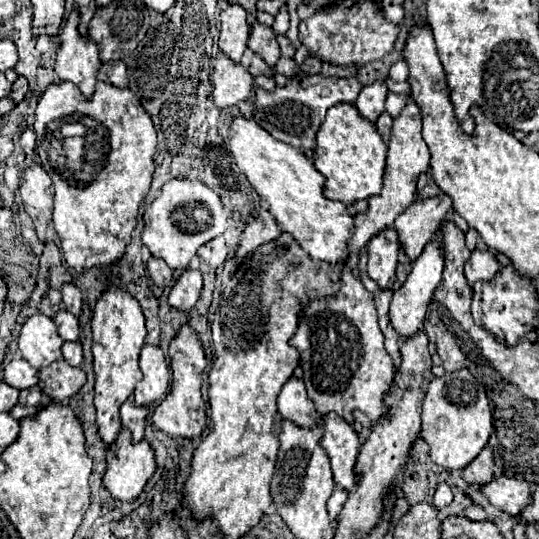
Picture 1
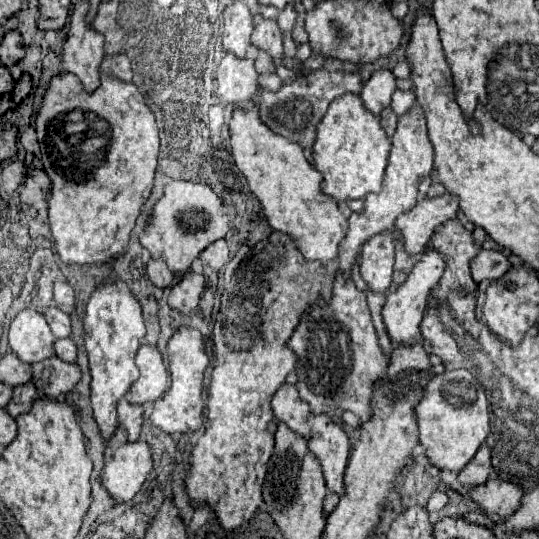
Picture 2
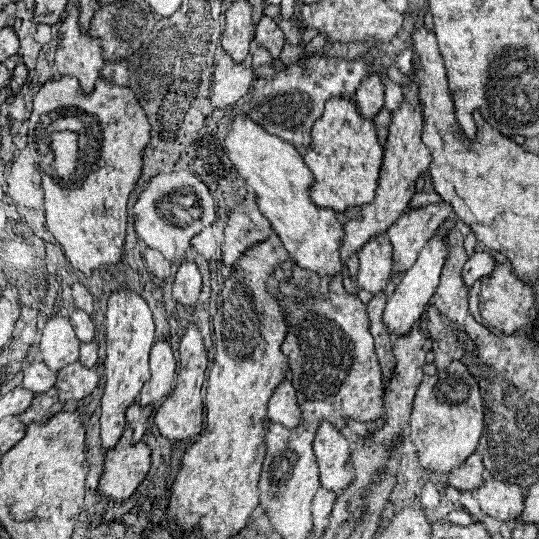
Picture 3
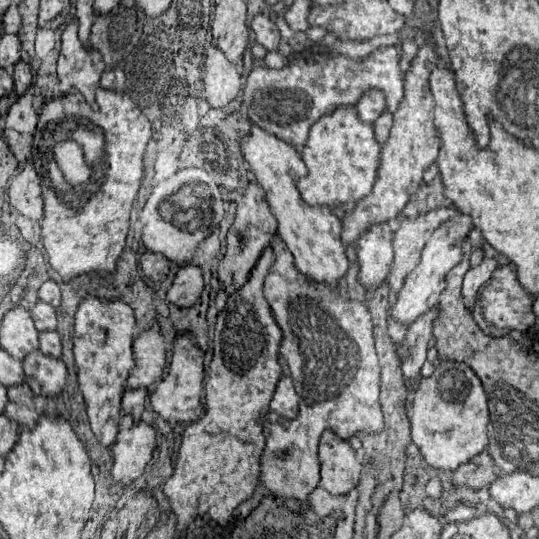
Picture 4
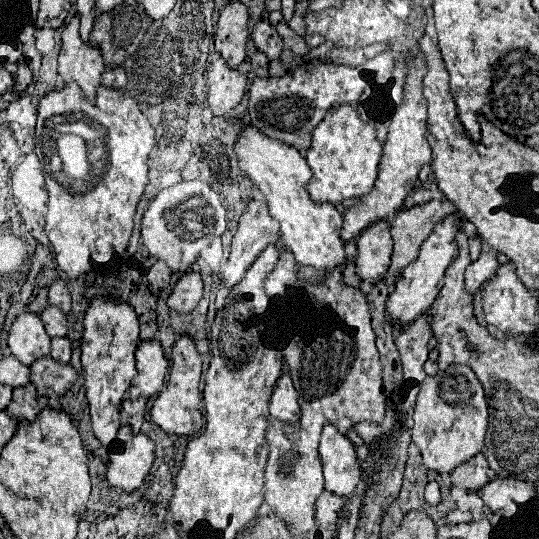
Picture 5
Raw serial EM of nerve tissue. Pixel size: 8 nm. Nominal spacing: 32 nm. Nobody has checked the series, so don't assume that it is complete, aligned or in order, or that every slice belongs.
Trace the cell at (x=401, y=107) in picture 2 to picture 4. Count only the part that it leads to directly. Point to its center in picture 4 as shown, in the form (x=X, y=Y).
(x=285, y=102)

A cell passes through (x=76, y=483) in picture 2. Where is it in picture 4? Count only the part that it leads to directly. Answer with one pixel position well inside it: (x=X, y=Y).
(x=45, y=501)

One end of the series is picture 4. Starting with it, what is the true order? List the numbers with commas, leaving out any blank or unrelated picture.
4, 5, 3, 1, 2

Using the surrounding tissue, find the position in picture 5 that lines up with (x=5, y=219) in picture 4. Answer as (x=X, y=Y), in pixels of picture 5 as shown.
(x=9, y=210)

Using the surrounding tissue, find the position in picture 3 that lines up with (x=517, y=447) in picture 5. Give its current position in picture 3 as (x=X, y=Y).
(x=512, y=448)

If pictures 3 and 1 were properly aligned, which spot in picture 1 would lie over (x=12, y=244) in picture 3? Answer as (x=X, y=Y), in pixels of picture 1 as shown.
(x=11, y=244)

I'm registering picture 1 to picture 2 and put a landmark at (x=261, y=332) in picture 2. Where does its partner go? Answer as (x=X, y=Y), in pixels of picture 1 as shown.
(x=265, y=329)

